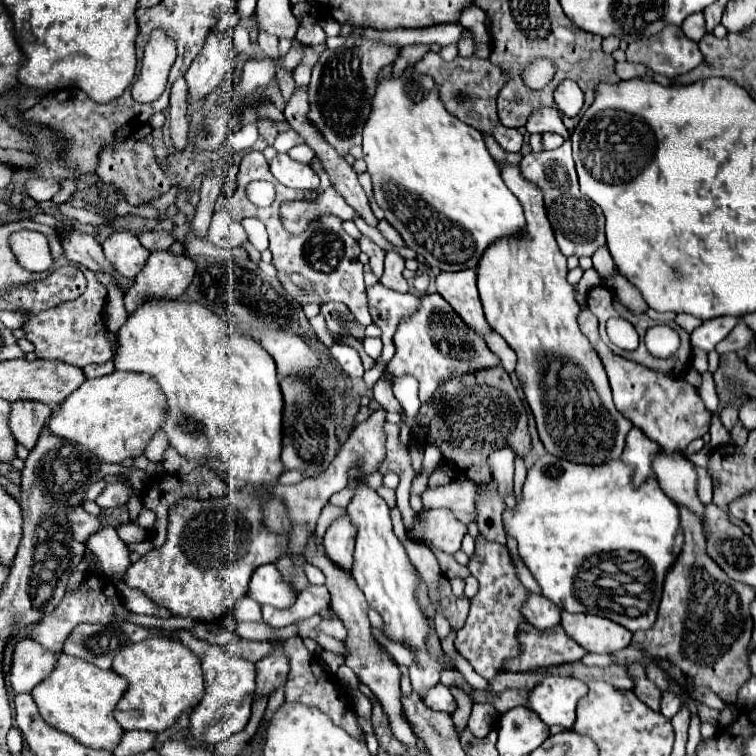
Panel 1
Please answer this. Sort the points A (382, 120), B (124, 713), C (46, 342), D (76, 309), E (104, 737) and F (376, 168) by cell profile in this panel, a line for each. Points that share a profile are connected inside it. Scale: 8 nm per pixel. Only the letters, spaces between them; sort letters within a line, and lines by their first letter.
A F
B
C D
E

